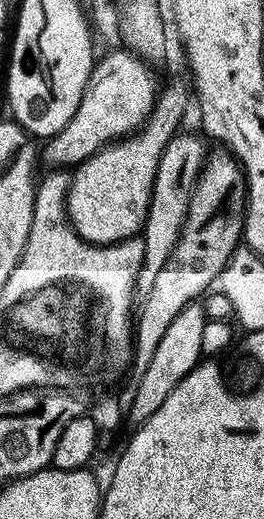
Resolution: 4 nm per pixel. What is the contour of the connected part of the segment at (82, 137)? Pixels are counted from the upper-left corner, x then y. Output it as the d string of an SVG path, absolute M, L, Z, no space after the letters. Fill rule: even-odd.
M127 49L112 51L95 60L82 101L74 117L42 147L42 163L48 169L72 169L101 147L119 141L144 126L158 98L158 86L152 80L153 68Z

